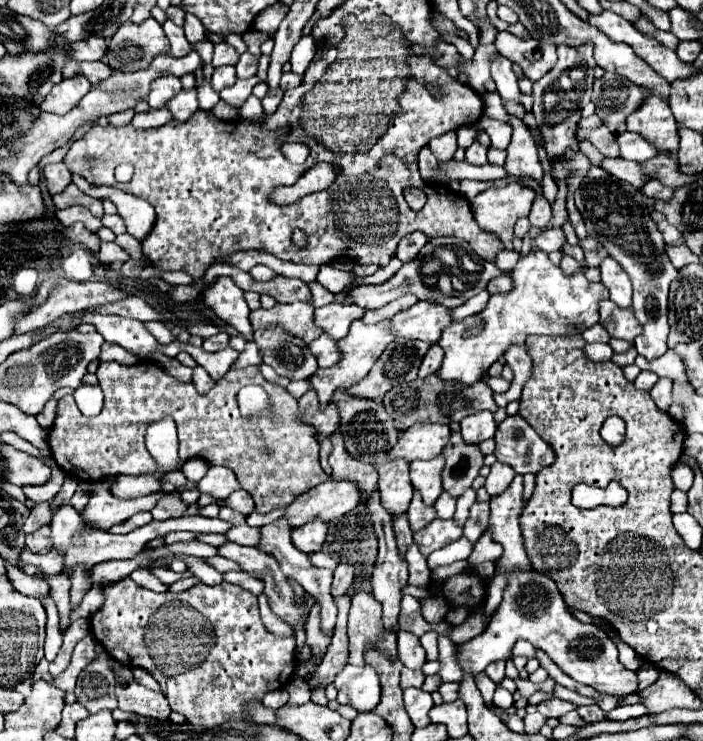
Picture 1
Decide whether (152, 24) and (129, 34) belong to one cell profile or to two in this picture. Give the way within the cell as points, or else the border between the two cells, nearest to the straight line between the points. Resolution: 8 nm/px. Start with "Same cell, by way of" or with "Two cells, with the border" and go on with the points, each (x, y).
Same cell, by way of (141, 35)

